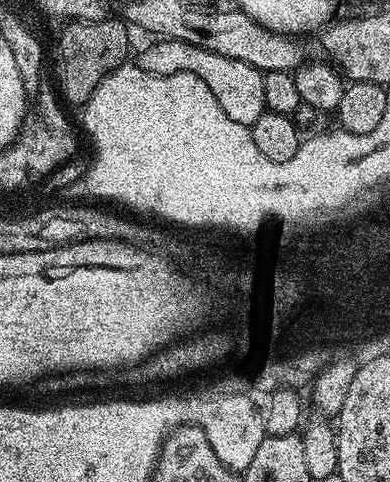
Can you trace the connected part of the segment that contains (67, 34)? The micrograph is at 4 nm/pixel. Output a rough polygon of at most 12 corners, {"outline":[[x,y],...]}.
{"outline":[[76,19],[58,35],[54,71],[66,103],[127,62],[127,24]]}

